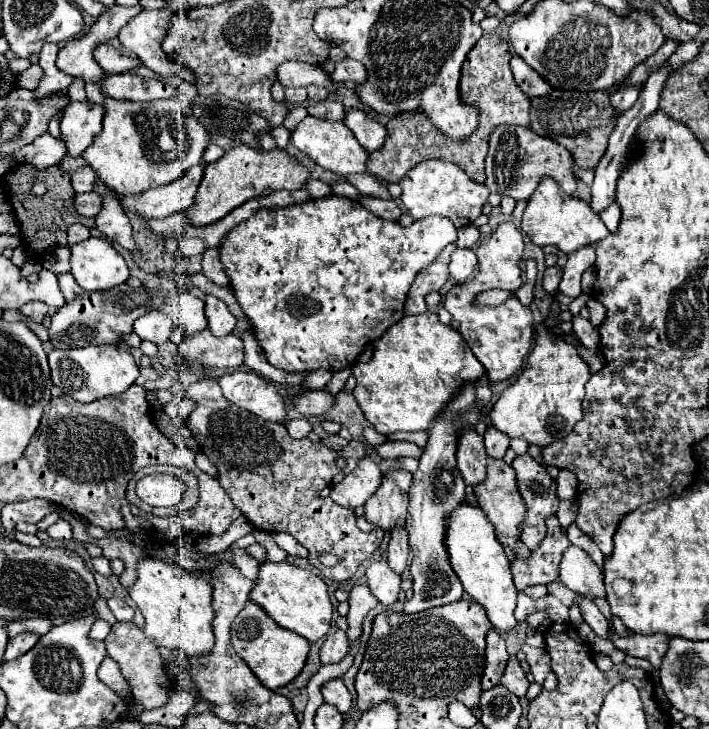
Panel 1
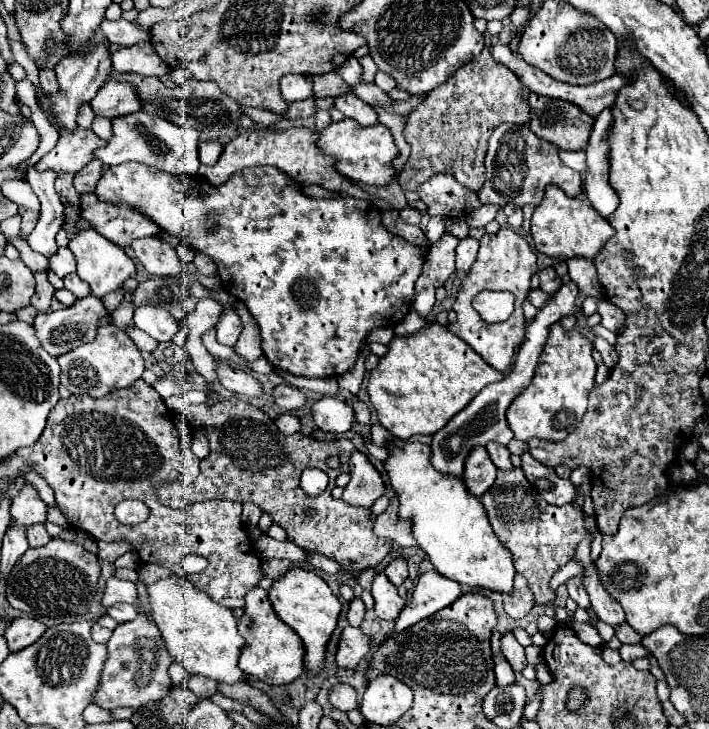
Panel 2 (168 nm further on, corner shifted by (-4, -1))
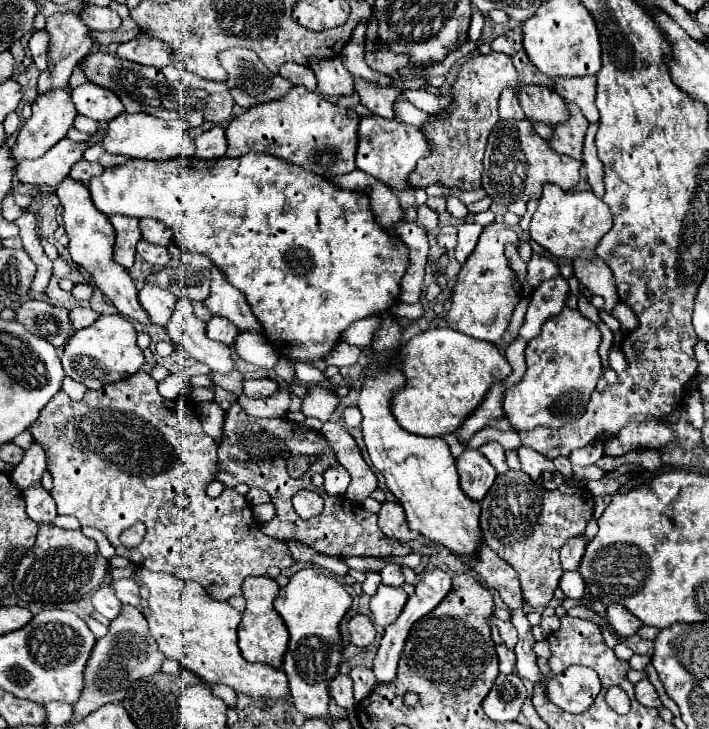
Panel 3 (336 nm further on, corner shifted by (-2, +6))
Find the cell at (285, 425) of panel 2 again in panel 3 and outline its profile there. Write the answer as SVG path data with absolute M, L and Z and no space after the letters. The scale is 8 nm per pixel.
M279 390L277 394L263 398L263 400L253 400L243 394L239 394L239 404L251 414L259 418L281 418L289 412L289 394L285 390Z

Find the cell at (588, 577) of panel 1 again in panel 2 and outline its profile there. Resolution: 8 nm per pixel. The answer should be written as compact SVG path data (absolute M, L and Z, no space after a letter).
M587 533L585 539L579 543L579 549L575 553L575 559L583 563L585 567L585 589L591 597L591 607L595 609L595 613L599 615L601 621L609 623L611 627L617 627L621 623L625 623L625 613L623 607L603 589L603 585L599 585L599 577L595 573L595 563L589 557L589 547L593 541L593 533Z

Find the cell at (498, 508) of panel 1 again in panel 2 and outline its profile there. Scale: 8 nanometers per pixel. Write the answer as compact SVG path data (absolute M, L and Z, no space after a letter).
M521 469L499 471L495 485L481 497L489 523L505 549L509 549L515 571L523 573L533 595L535 605L549 605L555 601L555 591L549 589L553 573L573 559L579 541L585 537L583 509L577 503L555 507L555 513L547 513L547 501L535 497L535 491Z

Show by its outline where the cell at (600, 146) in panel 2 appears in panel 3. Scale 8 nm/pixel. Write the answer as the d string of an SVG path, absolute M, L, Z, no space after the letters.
M589 124L585 134L585 146L583 146L583 162L587 168L587 182L591 184L591 190L597 198L603 198L605 186L603 186L603 164L599 162L597 148L595 148L595 132L597 124Z

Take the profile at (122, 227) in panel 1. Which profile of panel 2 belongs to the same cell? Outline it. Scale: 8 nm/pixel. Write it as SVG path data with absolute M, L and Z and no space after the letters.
M159 237L135 239L131 249L135 251L137 259L151 275L167 277L183 271L183 265L177 259L177 251L169 243L161 241Z

